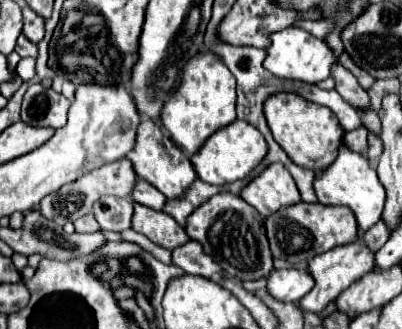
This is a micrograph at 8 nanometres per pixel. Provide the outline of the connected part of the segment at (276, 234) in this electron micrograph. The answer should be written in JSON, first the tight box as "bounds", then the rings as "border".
{"bounds":[264,202,358,264],"border":[[[298,202],[272,212],[272,216],[266,216],[264,228],[266,228],[266,238],[270,242],[272,256],[286,260],[290,264],[310,260],[316,254],[322,254],[334,246],[342,246],[358,240],[358,224],[356,218],[352,216],[352,210],[340,206],[328,208],[324,204]]]}

